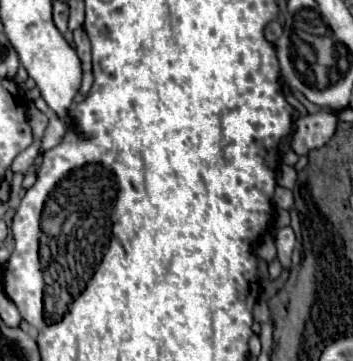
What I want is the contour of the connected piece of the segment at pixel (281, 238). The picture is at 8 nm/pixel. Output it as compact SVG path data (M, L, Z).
M289 226L277 230L275 242L277 242L277 258L279 258L281 266L285 270L289 270L291 268L291 252L295 248L295 234L293 234L293 230Z

